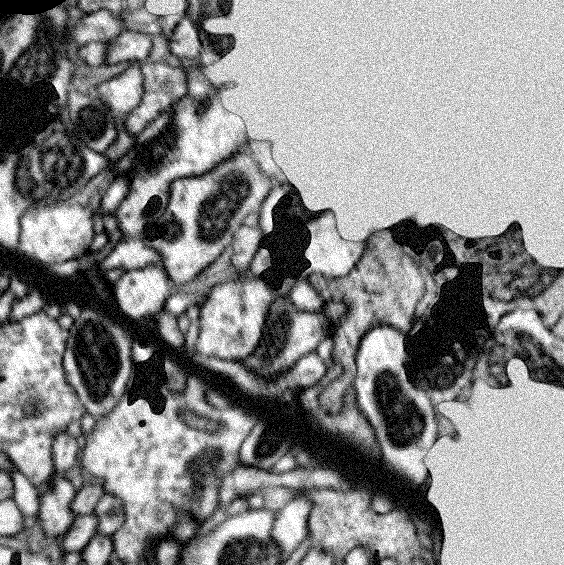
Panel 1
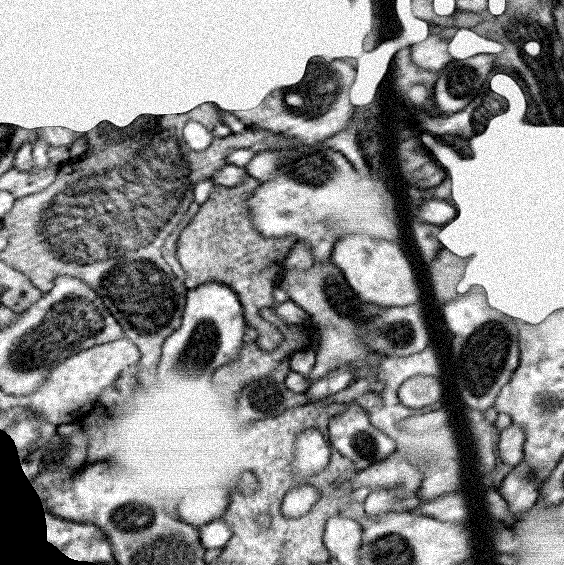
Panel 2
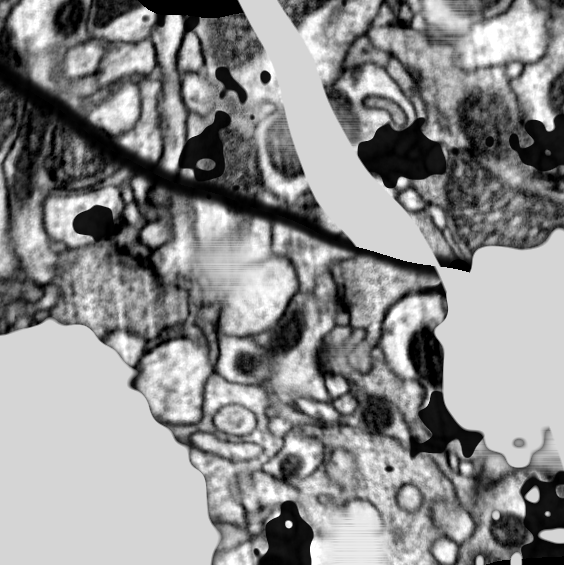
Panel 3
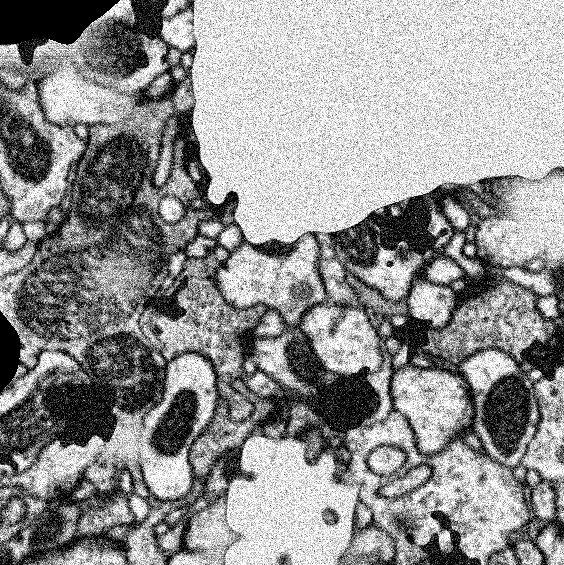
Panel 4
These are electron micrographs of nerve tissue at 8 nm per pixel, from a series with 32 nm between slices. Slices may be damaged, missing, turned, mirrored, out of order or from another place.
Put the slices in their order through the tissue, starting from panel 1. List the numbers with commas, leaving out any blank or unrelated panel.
1, 4, 2, 3

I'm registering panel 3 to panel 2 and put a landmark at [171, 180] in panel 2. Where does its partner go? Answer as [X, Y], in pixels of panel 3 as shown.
[464, 205]

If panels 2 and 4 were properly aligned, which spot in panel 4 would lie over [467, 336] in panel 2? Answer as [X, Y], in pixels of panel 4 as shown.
[489, 393]

